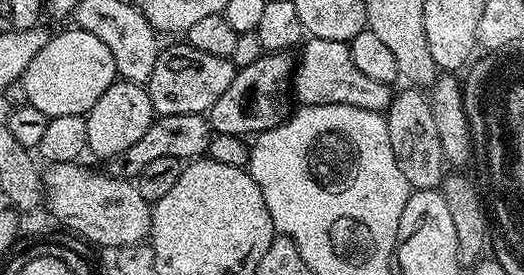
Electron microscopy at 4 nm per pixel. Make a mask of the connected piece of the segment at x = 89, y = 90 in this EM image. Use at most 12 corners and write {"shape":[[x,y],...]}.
{"shape":[[54,34],[20,81],[47,116],[85,115],[118,78],[111,49]]}

